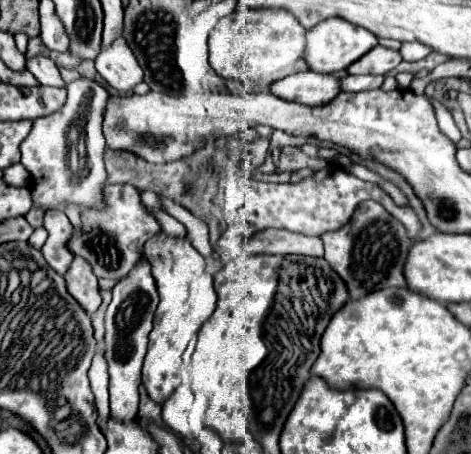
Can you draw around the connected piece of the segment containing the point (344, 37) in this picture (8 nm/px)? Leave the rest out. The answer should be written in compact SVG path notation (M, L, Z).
M330 18L308 30L306 34L308 44L306 44L306 62L312 72L322 72L322 74L332 74L346 70L350 64L354 64L358 58L362 58L366 52L370 52L376 44L378 38L374 34L368 34L368 30L360 26L352 26L350 22L344 22L340 18Z

